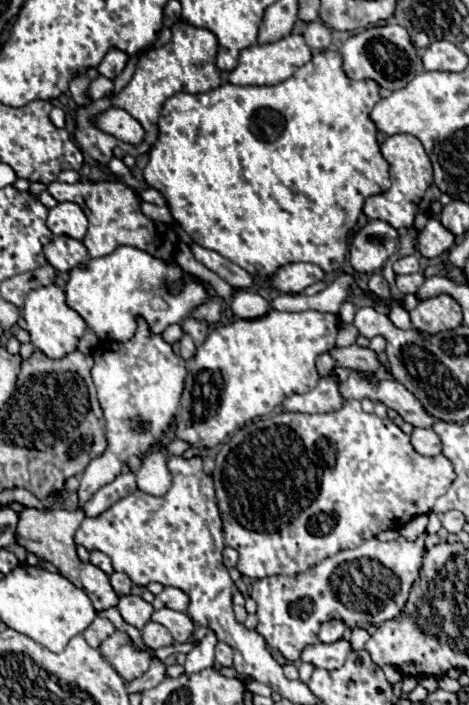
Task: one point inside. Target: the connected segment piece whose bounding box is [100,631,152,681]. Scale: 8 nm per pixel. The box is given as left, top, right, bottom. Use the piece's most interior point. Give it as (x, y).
(130, 662)

